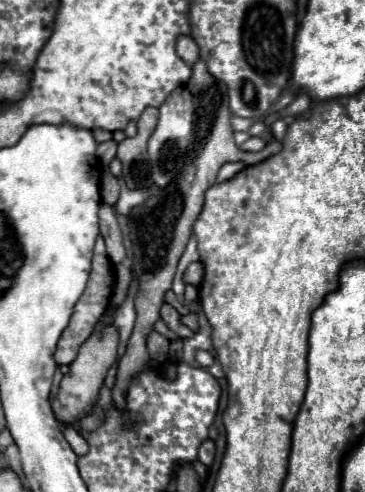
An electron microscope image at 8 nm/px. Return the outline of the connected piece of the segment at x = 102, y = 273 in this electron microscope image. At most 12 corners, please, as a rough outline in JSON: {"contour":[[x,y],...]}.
{"contour":[[96,239],[88,285],[64,329],[54,361],[72,363],[102,319],[114,265]]}

